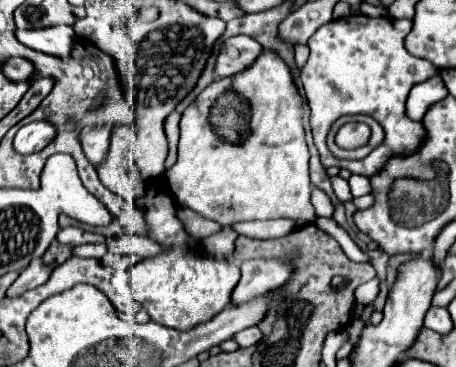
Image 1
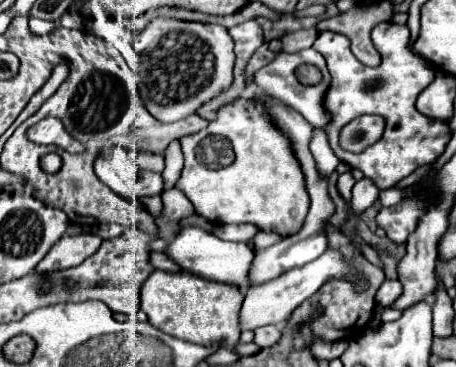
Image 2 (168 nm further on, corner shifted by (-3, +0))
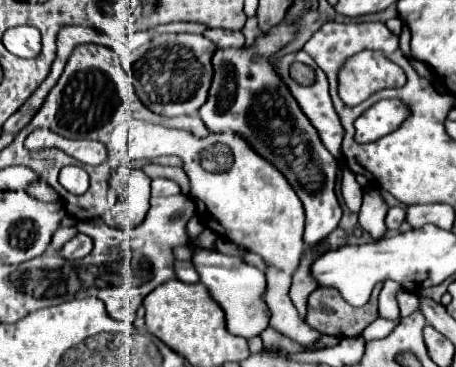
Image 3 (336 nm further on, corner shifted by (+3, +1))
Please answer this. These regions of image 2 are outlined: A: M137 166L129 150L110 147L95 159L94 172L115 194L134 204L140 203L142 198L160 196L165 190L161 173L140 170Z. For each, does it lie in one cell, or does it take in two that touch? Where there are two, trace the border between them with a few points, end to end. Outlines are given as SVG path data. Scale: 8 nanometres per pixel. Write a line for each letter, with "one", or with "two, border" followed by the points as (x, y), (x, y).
A: one

